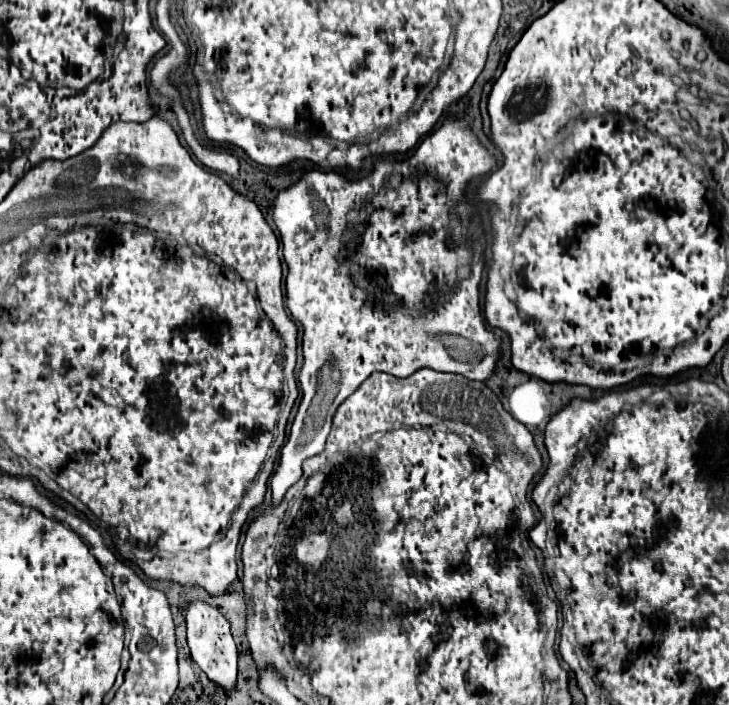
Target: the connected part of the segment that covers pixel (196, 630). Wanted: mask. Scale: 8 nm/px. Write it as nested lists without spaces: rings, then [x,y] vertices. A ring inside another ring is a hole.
[[[204,601],[190,603],[188,615],[188,647],[194,663],[206,673],[206,677],[222,689],[234,689],[238,677],[238,649],[230,633],[230,623],[220,615],[220,611]]]

